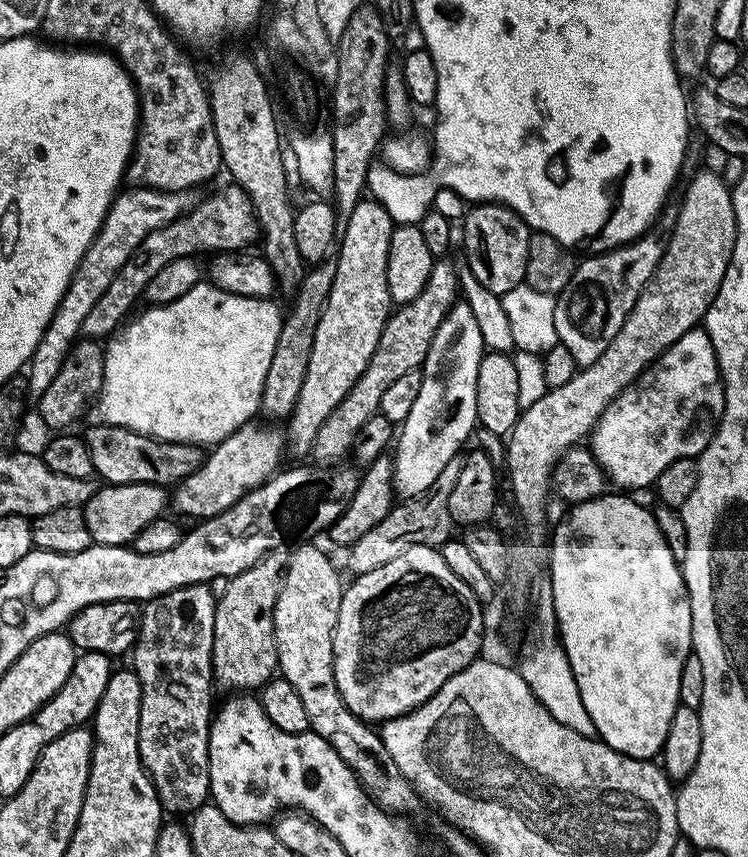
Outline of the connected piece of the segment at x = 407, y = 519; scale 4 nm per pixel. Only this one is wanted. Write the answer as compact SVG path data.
M458 455L446 462L446 470L438 474L434 486L429 488L422 496L405 499L404 504L397 503L389 510L388 516L374 526L374 530L362 534L358 542L354 542L346 552L348 555L348 568L353 577L366 574L378 566L386 566L390 558L398 558L402 550L419 544L431 544L439 546L445 544L453 535L454 525L450 518L450 494L454 491L454 484L458 482L458 476L462 474L464 456Z

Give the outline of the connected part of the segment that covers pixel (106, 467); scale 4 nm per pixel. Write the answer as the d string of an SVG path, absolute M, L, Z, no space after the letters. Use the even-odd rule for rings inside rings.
M99 422L93 428L83 429L82 435L90 450L94 473L105 485L158 484L175 486L185 480L204 463L205 453L199 444L183 444L169 440L156 440L141 432L122 426Z

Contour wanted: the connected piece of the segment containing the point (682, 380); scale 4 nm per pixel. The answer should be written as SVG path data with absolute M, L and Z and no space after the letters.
M697 326L691 328L686 334L682 334L682 338L678 338L678 342L674 342L658 357L657 360L649 367L648 371L642 373L637 383L631 384L624 389L624 393L614 400L608 407L600 421L596 423L596 427L592 430L590 437L590 447L593 454L598 458L598 462L604 467L604 472L608 475L609 481L613 485L621 484L621 489L632 490L628 488L644 488L655 485L656 479L662 474L662 470L666 470L666 466L670 466L670 462L678 462L687 456L696 458L704 451L709 440L716 436L716 425L720 423L722 414L724 413L724 381L720 378L720 367L716 361L714 354L714 346L710 342L710 338L704 333L703 327Z

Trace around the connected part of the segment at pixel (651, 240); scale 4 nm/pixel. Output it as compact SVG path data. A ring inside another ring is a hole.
M652 230L639 236L631 244L623 244L622 247L614 248L611 252L585 255L584 260L581 259L577 263L570 282L556 297L554 306L554 330L558 330L560 344L566 346L566 350L570 350L570 354L574 354L577 369L598 362L598 358L602 358L602 350L606 350L606 346L610 346L610 342L614 342L614 334L618 334L618 330L622 330L622 322L626 322L630 310L634 310L642 290L650 282L664 253L665 243L665 237L663 235L660 237L656 230Z

